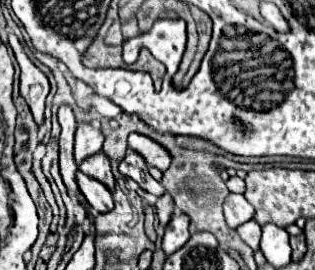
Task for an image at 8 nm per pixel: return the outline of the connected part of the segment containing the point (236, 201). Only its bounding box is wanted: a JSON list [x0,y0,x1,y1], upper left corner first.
[224,193,254,229]

